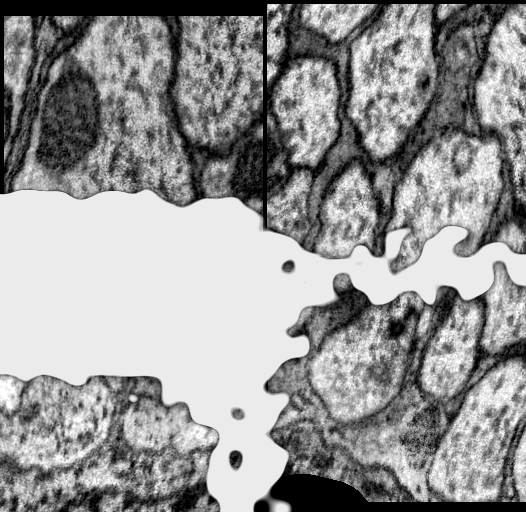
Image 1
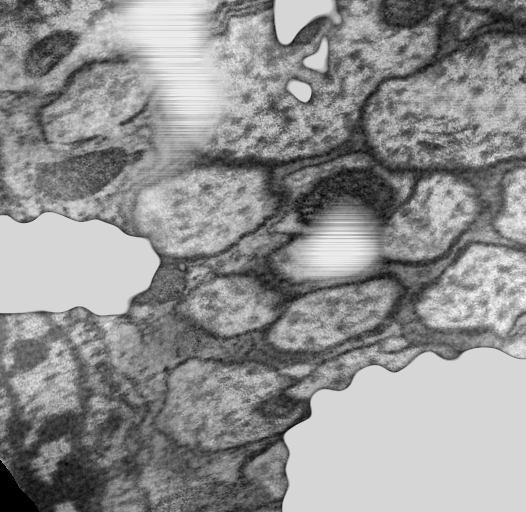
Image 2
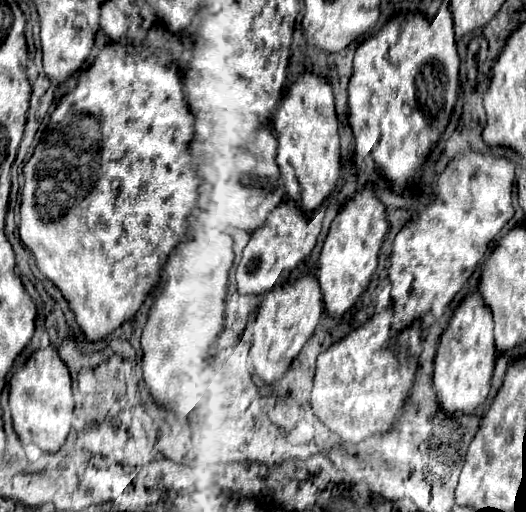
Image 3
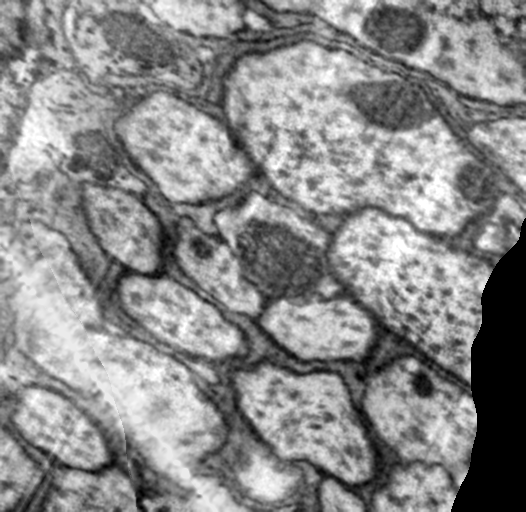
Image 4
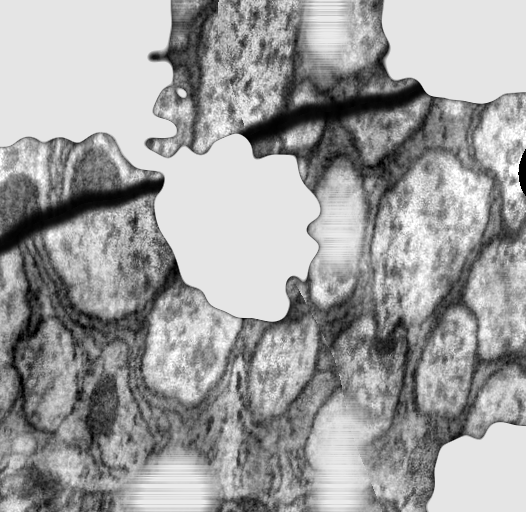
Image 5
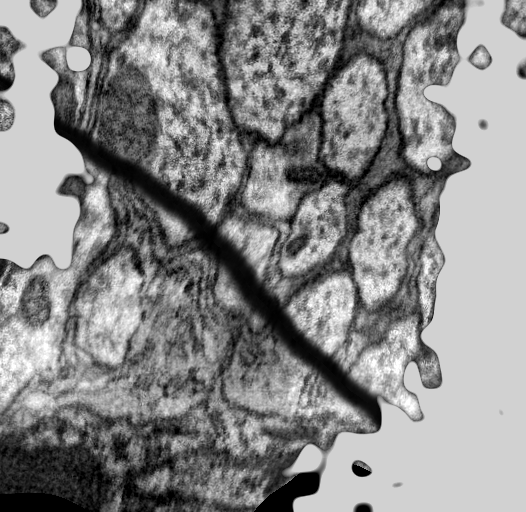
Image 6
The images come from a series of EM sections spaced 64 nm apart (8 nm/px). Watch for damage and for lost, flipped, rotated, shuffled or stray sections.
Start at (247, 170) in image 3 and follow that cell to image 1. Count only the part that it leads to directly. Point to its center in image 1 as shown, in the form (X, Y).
(240, 187)

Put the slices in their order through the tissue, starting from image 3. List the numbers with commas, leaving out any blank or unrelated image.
3, 6, 1, 5, 4, 2

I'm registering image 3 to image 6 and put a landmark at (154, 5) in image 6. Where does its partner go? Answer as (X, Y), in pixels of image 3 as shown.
(109, 49)

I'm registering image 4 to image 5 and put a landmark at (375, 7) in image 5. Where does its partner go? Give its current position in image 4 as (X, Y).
(413, 432)

